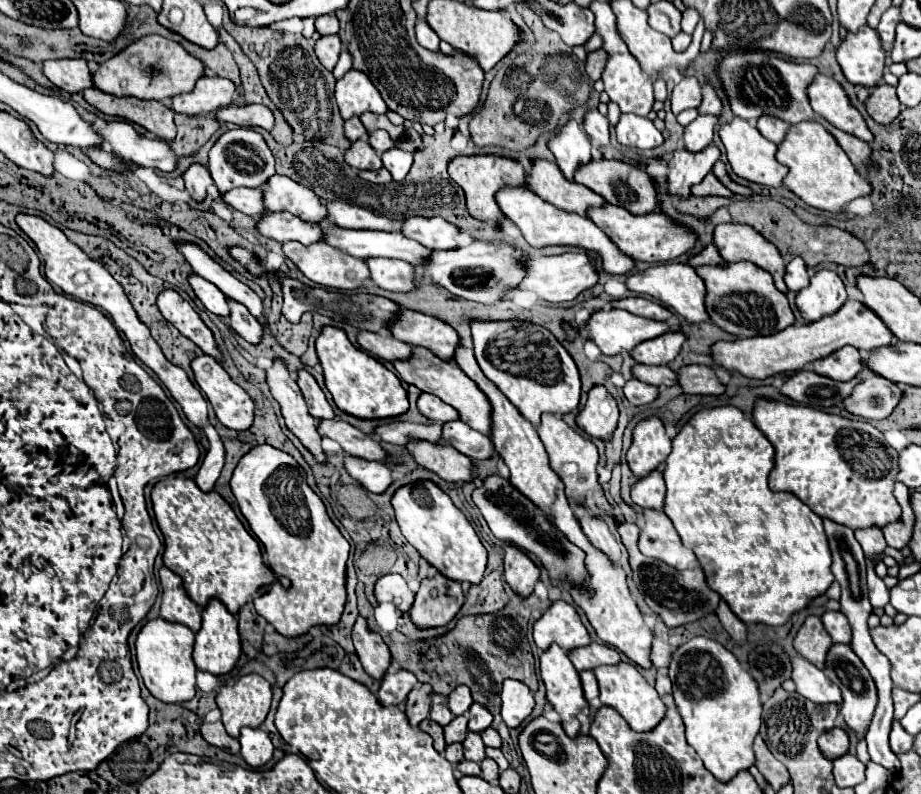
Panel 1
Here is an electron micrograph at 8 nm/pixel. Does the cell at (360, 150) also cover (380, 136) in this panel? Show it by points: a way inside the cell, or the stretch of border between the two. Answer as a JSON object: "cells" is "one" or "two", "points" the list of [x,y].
{"cells":"two","points":[[367,137],[367,140],[371,144],[371,147],[373,147],[373,149],[375,149],[375,151],[381,156]]}

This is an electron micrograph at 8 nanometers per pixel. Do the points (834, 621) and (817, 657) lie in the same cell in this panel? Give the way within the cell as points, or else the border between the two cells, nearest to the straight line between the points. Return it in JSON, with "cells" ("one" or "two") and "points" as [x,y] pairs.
{"cells":"two","points":[[821,618],[821,621],[823,622],[823,625],[825,626],[827,633],[829,633],[831,639],[834,642]]}

